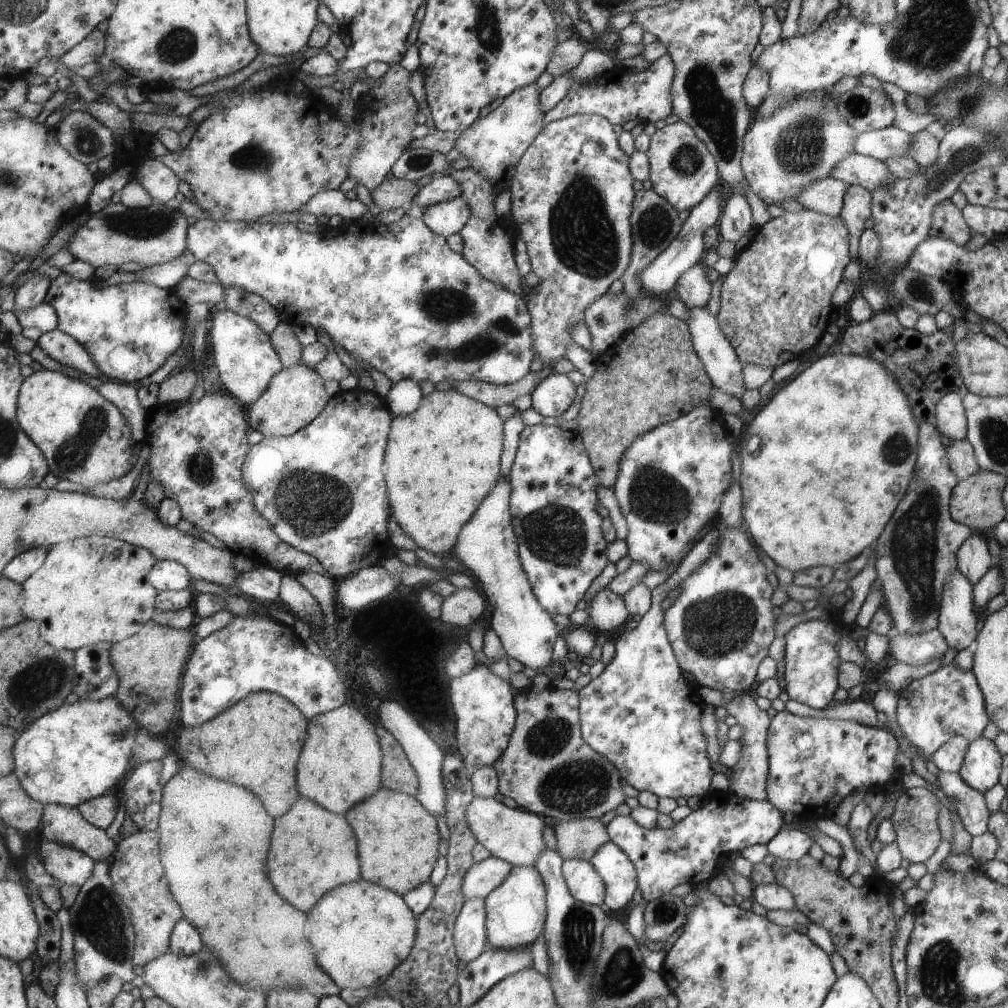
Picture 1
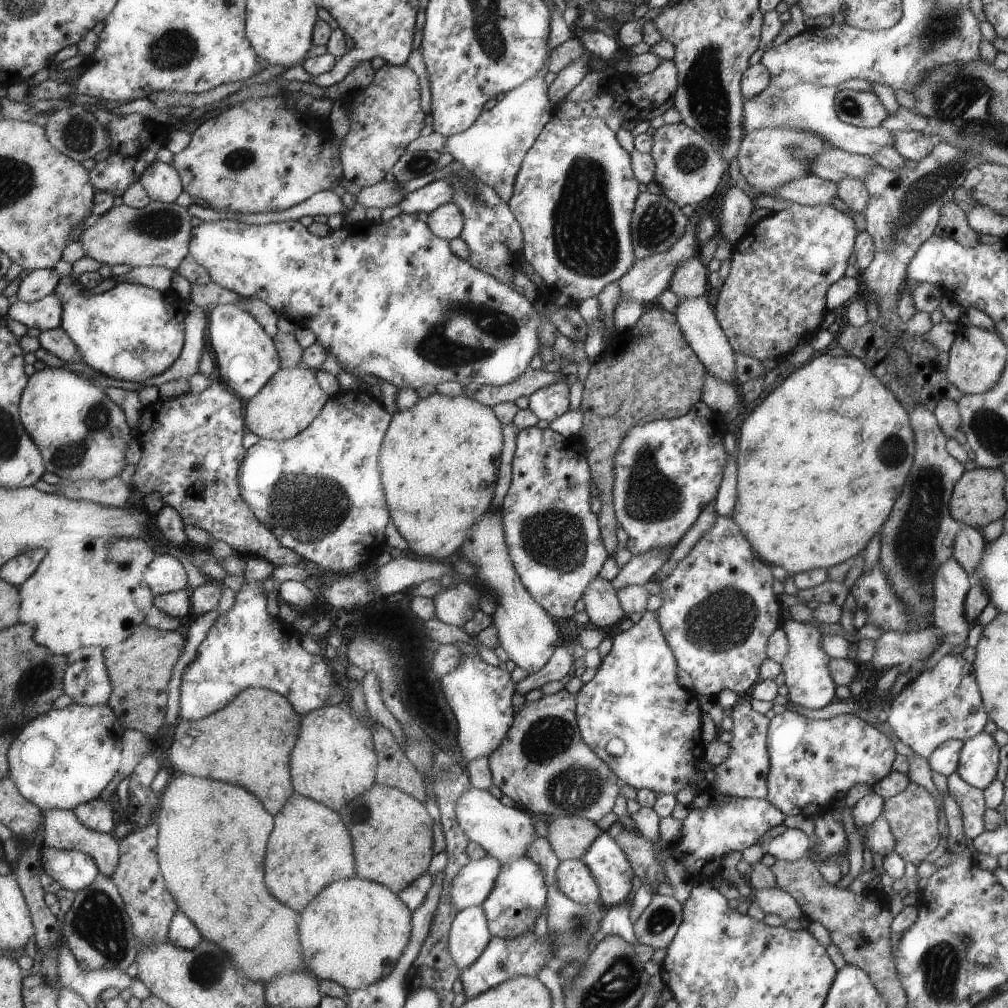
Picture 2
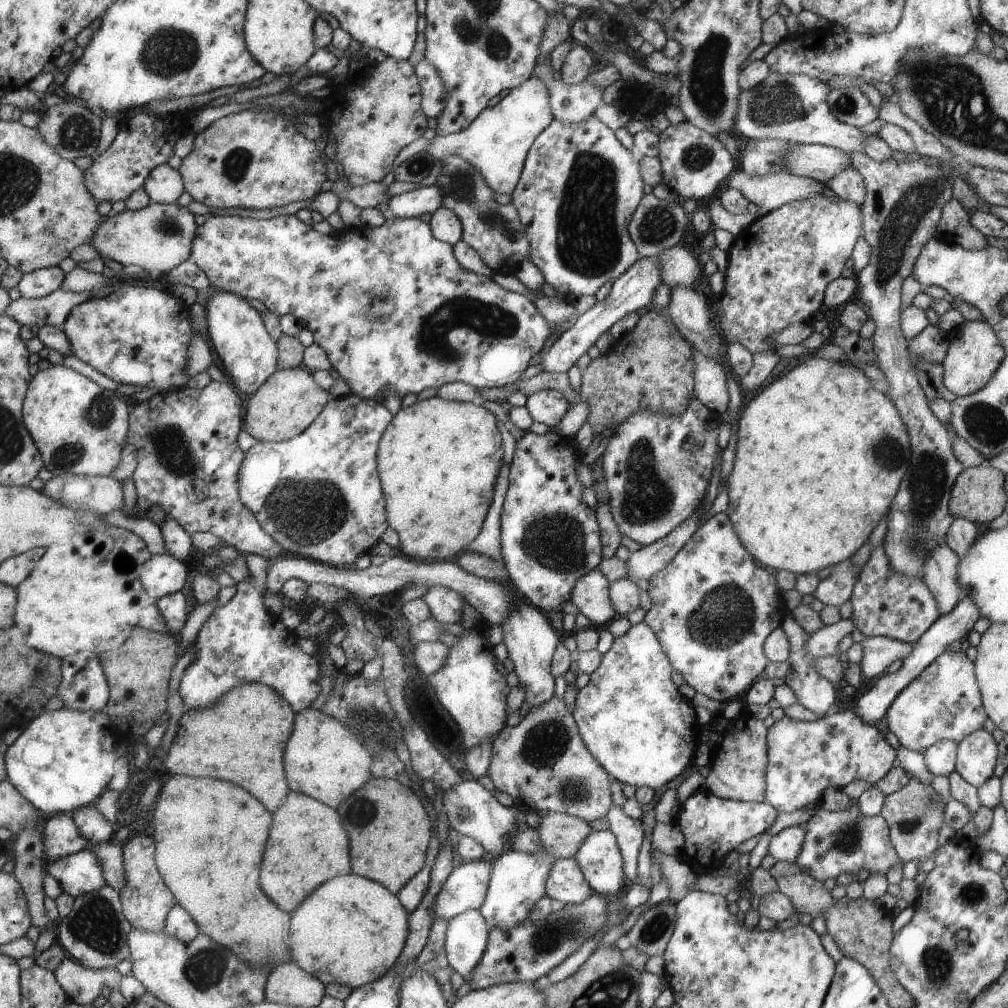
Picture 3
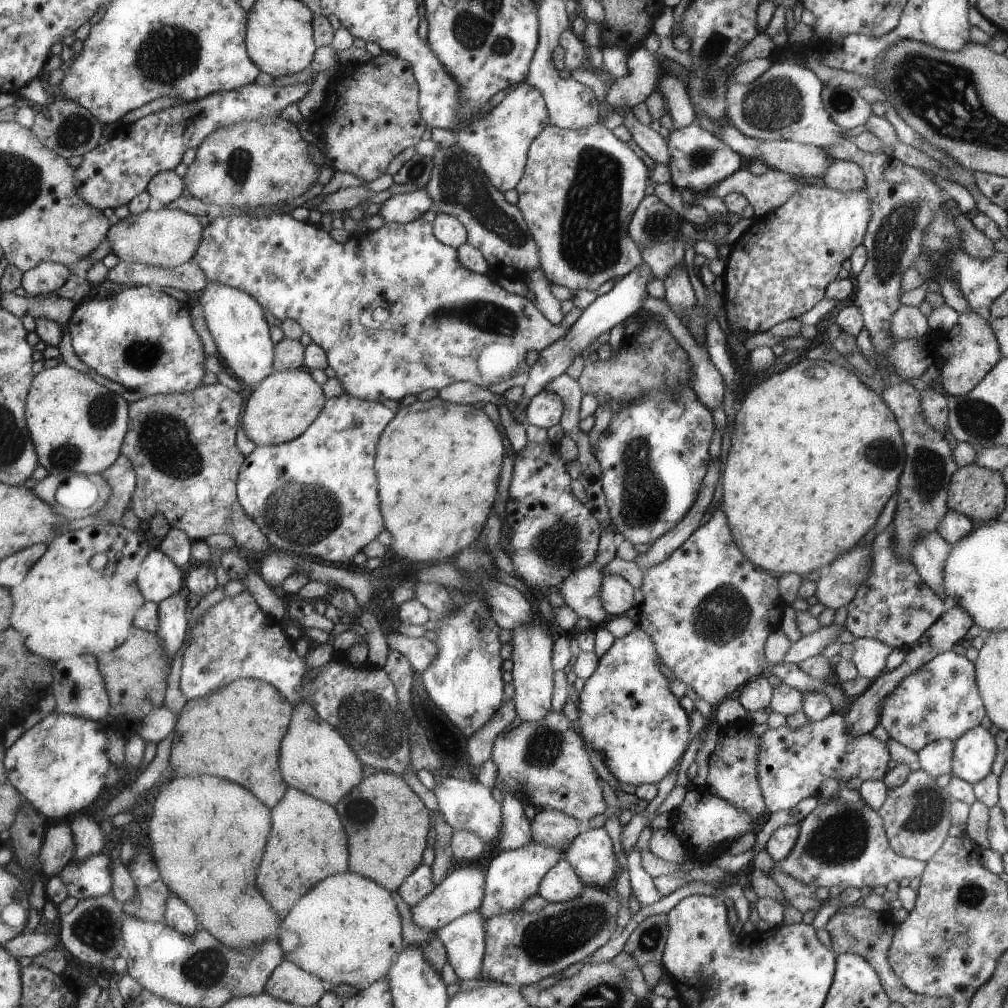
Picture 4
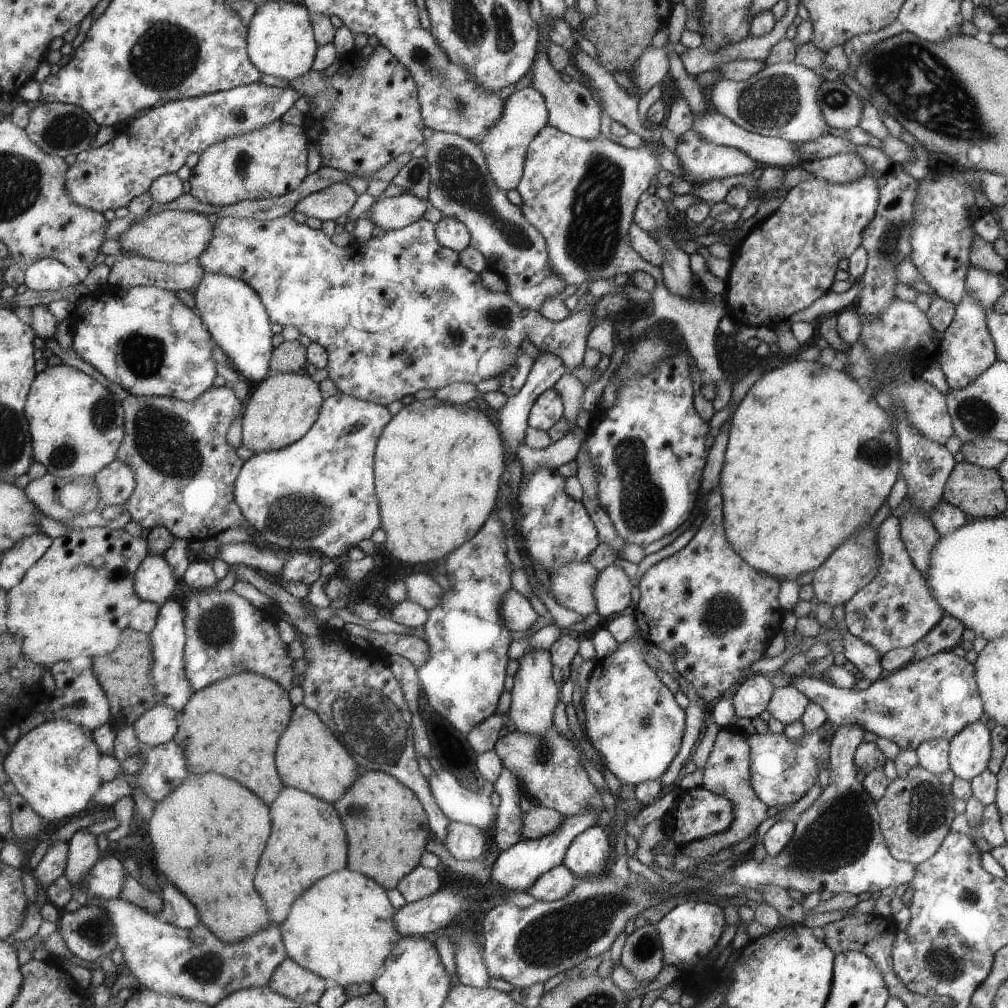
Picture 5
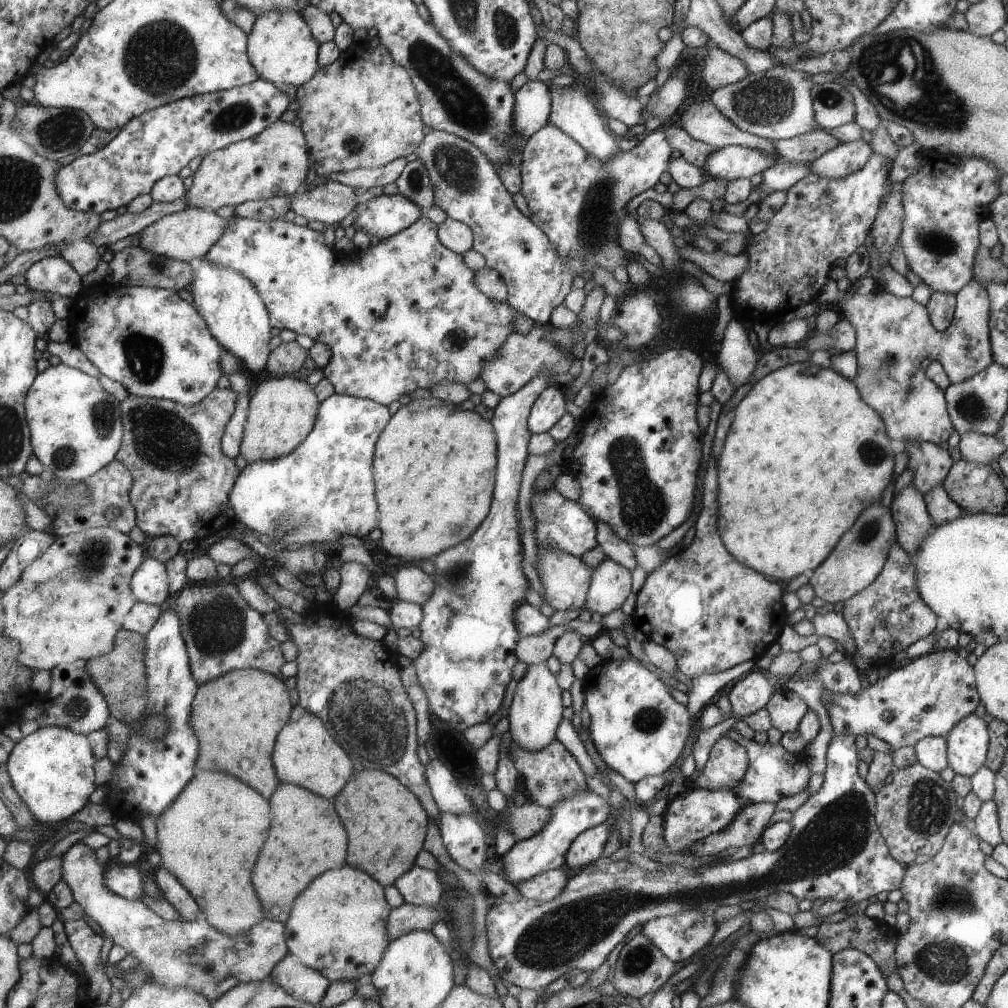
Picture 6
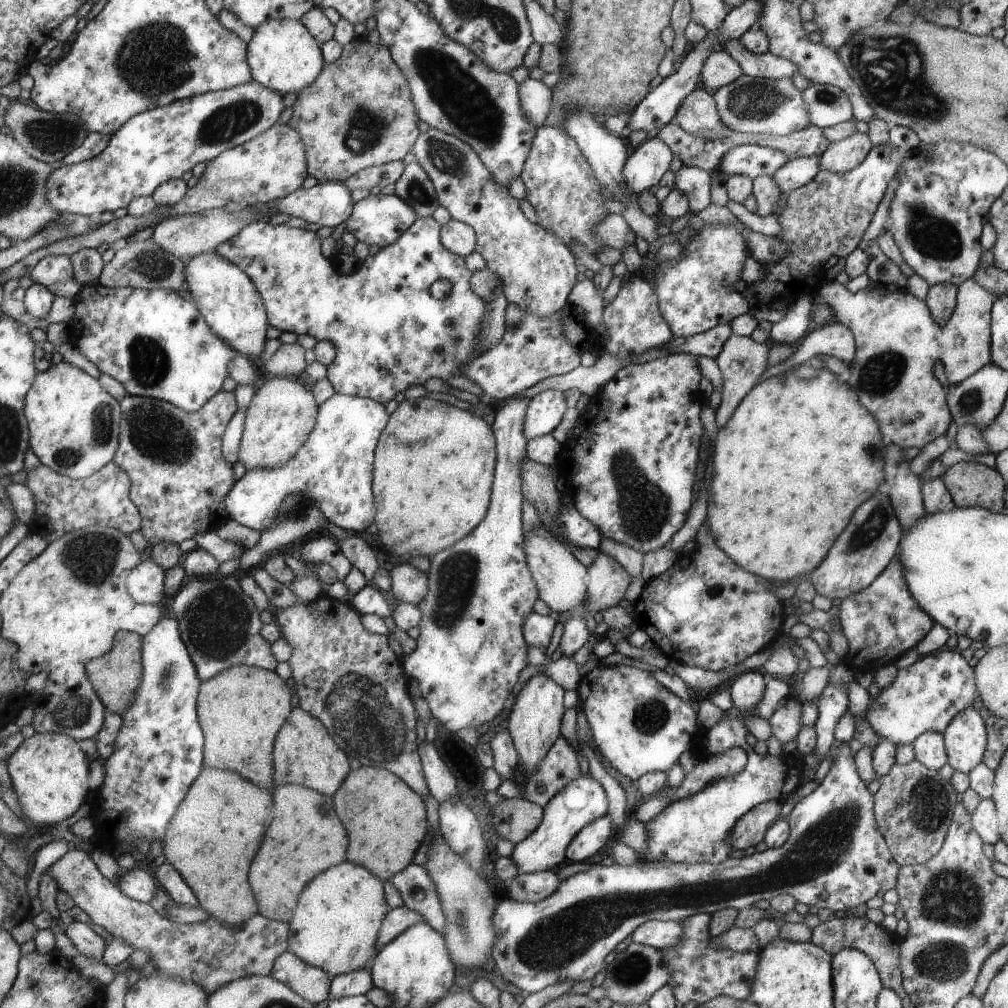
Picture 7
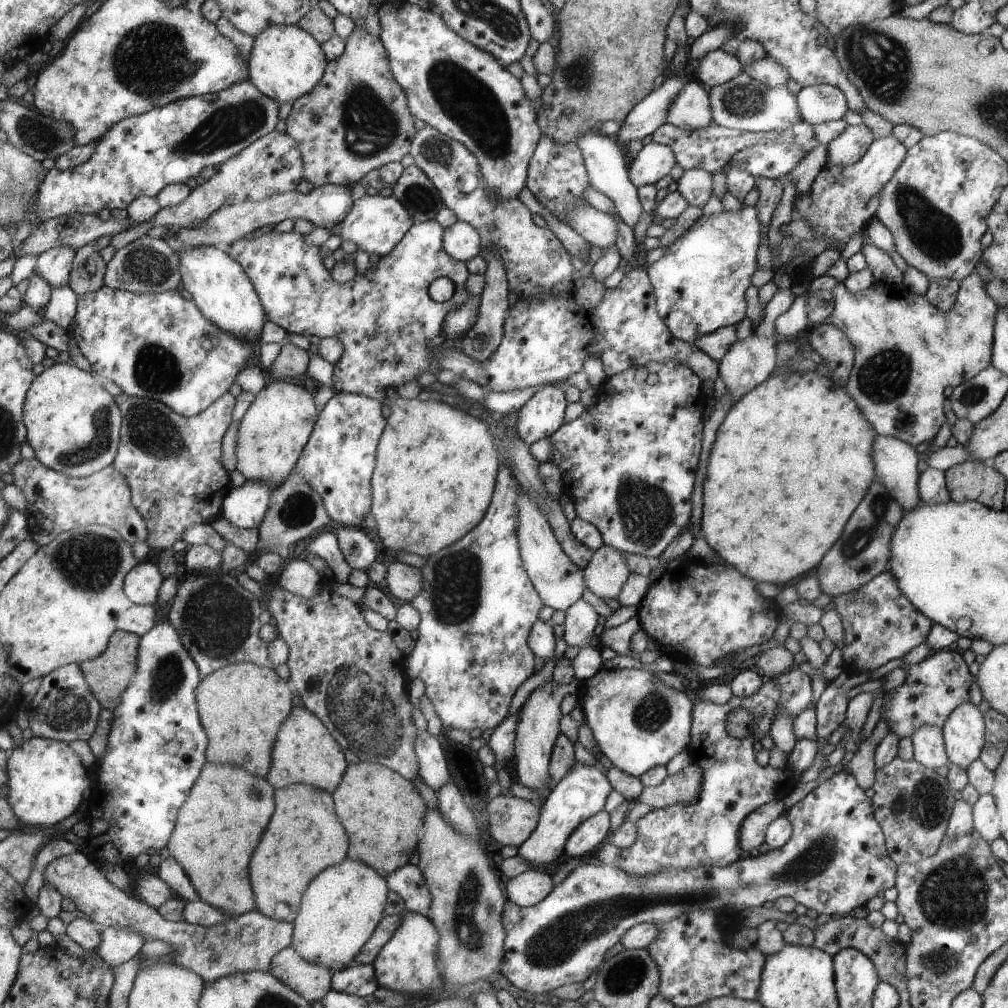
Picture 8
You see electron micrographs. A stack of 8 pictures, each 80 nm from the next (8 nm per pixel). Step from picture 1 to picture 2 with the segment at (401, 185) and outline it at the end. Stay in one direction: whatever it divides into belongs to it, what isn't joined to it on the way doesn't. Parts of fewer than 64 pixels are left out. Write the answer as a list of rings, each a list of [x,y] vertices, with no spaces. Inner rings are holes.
[[[381,180],[372,186],[361,188],[359,194],[355,195],[355,202],[363,208],[377,208],[379,210],[392,207],[405,196],[399,183]]]

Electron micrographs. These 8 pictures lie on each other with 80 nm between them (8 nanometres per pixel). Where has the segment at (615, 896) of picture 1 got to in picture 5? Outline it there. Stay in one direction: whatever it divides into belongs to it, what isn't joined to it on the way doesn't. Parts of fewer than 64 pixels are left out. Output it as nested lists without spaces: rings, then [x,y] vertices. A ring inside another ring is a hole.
[[[593,825],[576,837],[569,844],[562,864],[576,878],[594,875],[599,876],[611,854],[609,836],[605,828]]]

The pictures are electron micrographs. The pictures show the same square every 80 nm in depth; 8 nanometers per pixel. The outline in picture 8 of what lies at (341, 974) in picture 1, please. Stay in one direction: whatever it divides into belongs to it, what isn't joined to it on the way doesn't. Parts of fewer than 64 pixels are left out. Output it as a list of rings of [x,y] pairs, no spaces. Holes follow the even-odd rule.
[[[353,860],[329,866],[307,888],[298,918],[294,921],[292,946],[316,964],[341,970],[354,964],[357,952],[380,925],[387,898],[385,880],[371,866]]]

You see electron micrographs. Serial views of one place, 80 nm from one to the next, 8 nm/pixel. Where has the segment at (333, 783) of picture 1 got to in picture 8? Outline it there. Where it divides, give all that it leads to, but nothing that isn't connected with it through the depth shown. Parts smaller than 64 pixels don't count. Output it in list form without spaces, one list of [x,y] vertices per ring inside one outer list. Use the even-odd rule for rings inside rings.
[[[297,707],[281,728],[275,752],[273,752],[273,768],[267,780],[275,788],[285,788],[293,784],[307,784],[316,788],[323,788],[333,792],[347,768],[345,756],[340,745],[329,733],[329,728],[311,710],[306,707]]]

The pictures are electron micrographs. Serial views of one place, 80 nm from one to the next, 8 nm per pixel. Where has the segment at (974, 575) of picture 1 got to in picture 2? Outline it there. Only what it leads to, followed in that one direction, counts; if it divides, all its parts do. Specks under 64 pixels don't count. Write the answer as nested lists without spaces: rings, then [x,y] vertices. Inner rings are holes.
[[[963,524],[953,540],[955,541],[952,547],[953,558],[959,562],[966,574],[971,574],[985,548],[981,530]]]

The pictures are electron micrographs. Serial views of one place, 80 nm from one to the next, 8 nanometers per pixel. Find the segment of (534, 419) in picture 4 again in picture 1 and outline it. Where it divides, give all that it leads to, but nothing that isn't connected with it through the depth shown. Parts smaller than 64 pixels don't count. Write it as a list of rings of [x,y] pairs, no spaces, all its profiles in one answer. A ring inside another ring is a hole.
[[[546,372],[530,392],[531,407],[542,417],[557,419],[564,413],[575,398],[575,384],[565,373]]]

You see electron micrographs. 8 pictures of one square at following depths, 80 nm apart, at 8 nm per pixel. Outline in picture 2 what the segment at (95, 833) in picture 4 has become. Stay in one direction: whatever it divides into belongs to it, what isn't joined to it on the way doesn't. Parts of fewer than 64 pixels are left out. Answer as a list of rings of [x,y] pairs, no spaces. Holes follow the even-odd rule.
[[[95,799],[74,809],[83,824],[102,833],[112,833],[116,827],[113,812],[117,801]]]

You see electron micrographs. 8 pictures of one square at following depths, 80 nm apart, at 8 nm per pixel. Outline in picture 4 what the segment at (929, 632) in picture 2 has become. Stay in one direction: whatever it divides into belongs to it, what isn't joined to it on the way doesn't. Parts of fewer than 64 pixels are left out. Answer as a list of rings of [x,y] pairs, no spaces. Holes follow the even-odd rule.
[[[856,637],[851,642],[851,658],[859,677],[865,677],[870,682],[885,671],[885,658],[892,648],[873,640],[873,638]]]

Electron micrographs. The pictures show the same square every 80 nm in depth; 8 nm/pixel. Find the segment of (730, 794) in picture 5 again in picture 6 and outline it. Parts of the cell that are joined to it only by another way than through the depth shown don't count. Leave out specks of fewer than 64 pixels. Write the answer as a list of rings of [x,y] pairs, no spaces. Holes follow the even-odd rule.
[[[723,735],[711,749],[705,765],[691,780],[690,786],[693,789],[717,790],[739,784],[748,766],[747,750]],[[753,803],[741,808],[736,818],[724,831],[709,835],[696,844],[691,857],[710,856],[714,858],[719,852],[735,847],[753,846],[760,842],[769,818],[775,812],[775,804]]]

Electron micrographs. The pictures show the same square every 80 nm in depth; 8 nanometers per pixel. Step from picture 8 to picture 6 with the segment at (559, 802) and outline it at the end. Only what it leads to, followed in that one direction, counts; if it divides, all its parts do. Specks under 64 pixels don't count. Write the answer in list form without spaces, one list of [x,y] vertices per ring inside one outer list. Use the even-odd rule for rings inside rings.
[[[591,790],[575,792],[573,796],[561,800],[561,803],[553,804],[553,808],[549,808],[549,812],[552,813],[549,816],[549,823],[545,824],[545,827],[541,828],[537,835],[531,836],[529,839],[516,841],[511,849],[500,857],[501,870],[503,870],[505,878],[513,885],[521,883],[521,880],[528,880],[533,876],[540,875],[544,871],[560,867],[565,868],[564,858],[573,840],[587,828],[592,828],[604,822],[607,815],[610,814],[609,810],[610,806],[607,800]]]

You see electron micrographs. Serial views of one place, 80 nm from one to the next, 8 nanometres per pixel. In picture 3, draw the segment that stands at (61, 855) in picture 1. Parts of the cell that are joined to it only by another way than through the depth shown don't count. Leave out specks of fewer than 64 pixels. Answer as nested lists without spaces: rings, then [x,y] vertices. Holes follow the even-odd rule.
[[[91,850],[47,863],[47,874],[57,878],[63,890],[75,898],[108,885],[105,868]]]

